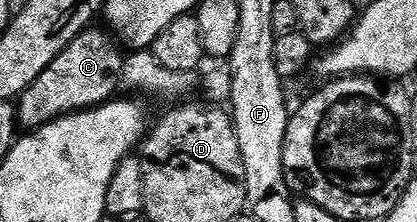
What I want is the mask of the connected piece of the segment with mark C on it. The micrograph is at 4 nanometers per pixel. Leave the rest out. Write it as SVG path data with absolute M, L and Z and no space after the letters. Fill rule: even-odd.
M98 27L86 29L33 83L17 98L17 121L24 130L34 131L50 121L80 113L83 109L93 109L116 96L115 88L120 88L123 76L125 53L110 32L102 33Z

